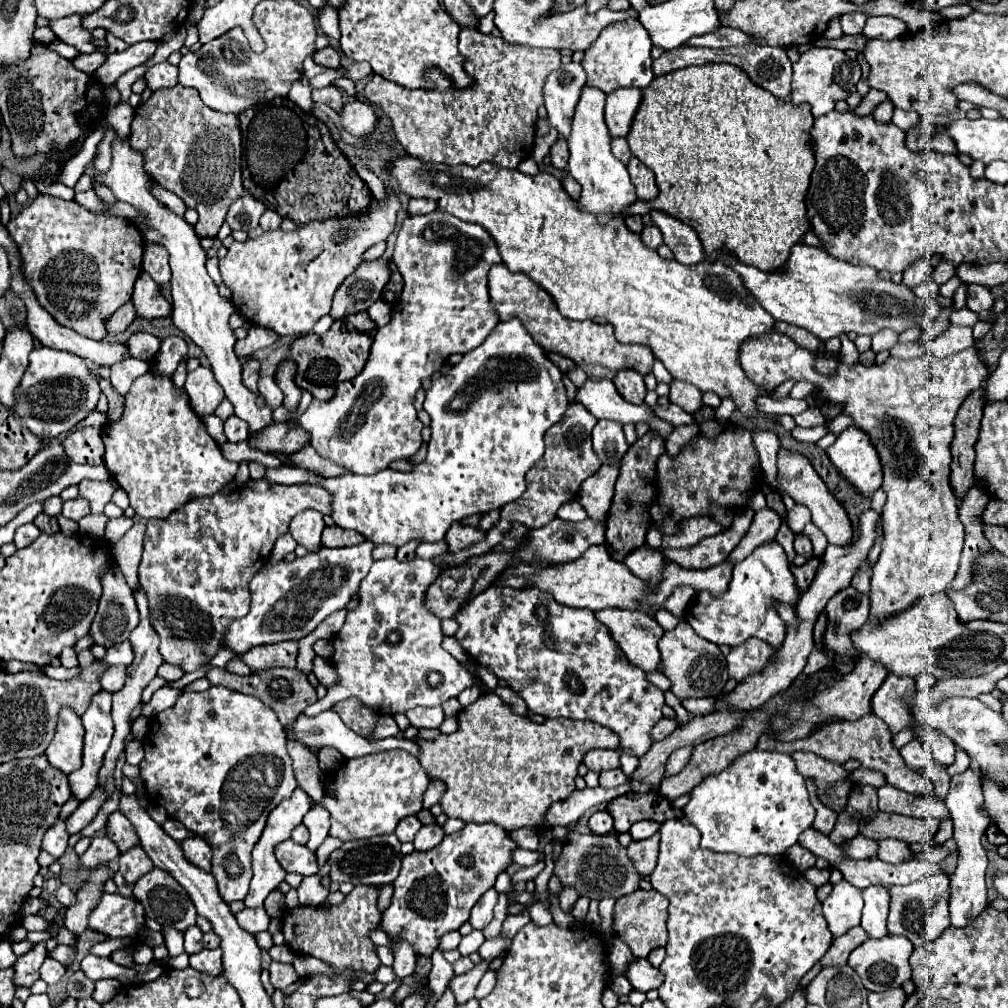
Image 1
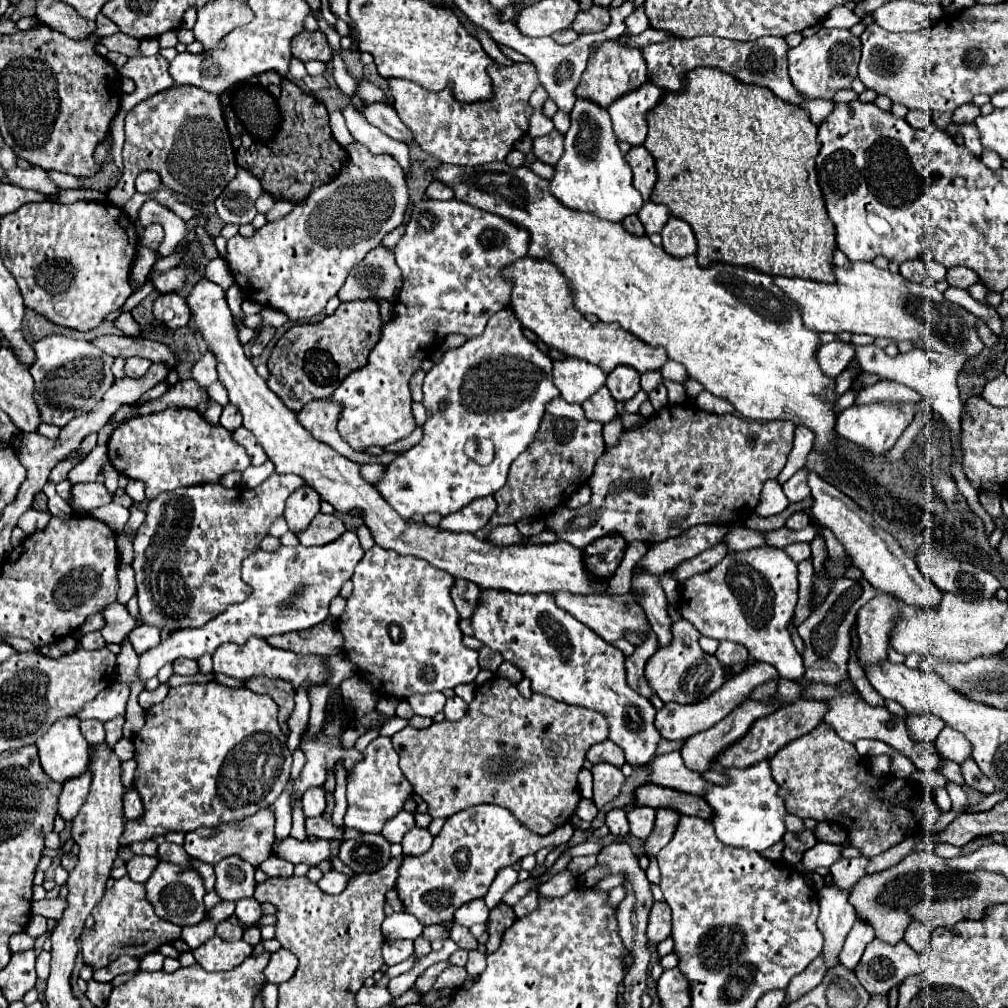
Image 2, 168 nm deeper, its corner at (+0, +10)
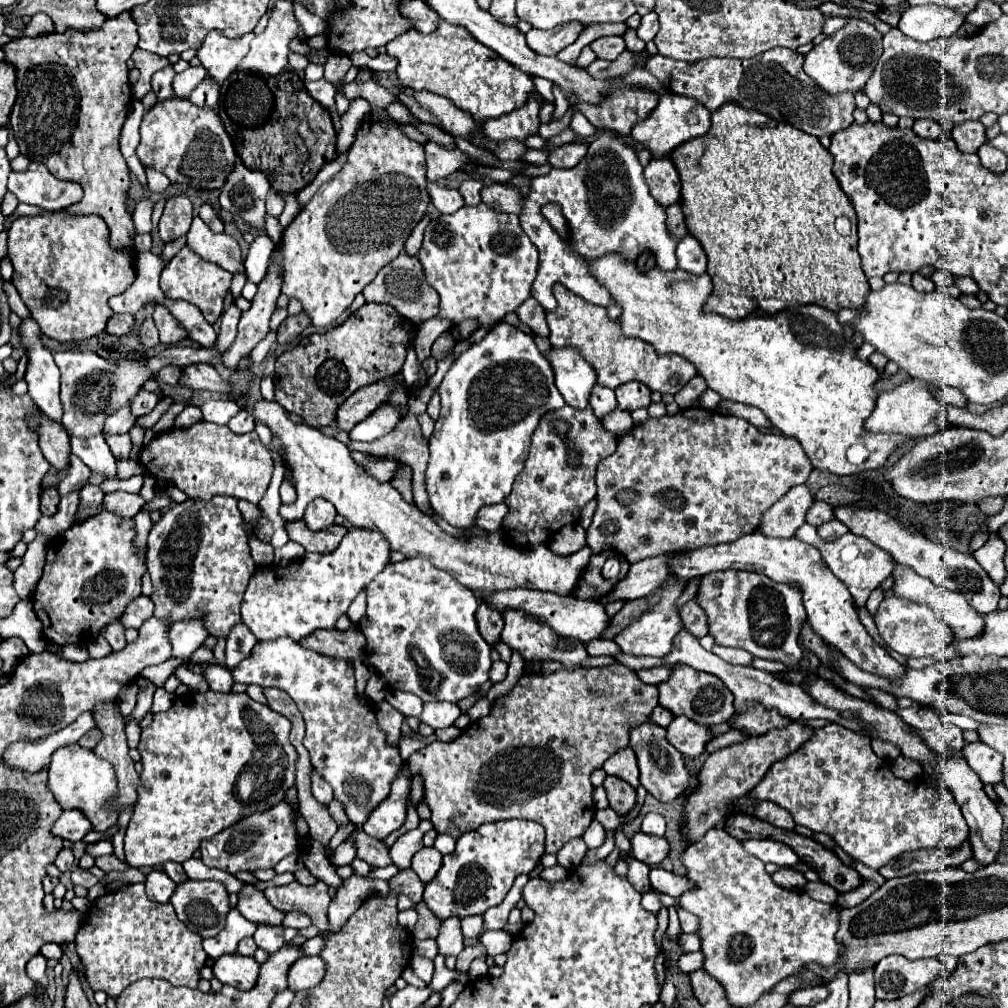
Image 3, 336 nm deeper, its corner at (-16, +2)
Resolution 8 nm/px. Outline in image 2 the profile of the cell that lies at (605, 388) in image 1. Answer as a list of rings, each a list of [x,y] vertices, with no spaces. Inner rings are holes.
[[[566,357],[554,361],[552,377],[562,399],[568,403],[584,403],[594,391],[604,385],[606,373],[588,361]]]

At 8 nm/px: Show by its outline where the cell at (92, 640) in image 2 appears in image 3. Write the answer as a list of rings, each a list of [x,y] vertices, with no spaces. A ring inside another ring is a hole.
[[[116,621],[112,625],[108,625],[108,629],[102,631],[102,635],[106,637],[106,641],[110,643],[112,651],[120,651],[124,645],[126,645],[126,639],[124,639],[124,627]]]

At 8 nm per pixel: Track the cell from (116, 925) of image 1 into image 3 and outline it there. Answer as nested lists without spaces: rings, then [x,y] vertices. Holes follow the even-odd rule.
[[[132,883],[130,887],[122,891],[108,891],[104,897],[92,901],[86,925],[76,935],[76,949],[80,955],[80,961],[86,967],[86,979],[94,991],[102,989],[112,997],[118,997],[124,987],[130,983],[142,979],[142,977],[160,977],[170,981],[176,987],[196,987],[198,985],[198,969],[206,961],[206,953],[202,949],[202,937],[188,931],[180,919],[176,919],[174,907],[170,903],[154,903],[146,897],[144,883]]]

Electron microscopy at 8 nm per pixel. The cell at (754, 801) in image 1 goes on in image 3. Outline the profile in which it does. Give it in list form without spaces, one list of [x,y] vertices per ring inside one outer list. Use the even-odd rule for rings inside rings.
[[[749,839],[744,841],[744,849],[764,863],[776,863],[780,867],[796,867],[800,863],[800,857],[776,839]]]

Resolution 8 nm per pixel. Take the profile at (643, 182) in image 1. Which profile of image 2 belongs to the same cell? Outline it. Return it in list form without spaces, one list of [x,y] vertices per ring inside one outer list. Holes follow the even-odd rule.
[[[632,147],[626,153],[626,161],[630,163],[634,171],[634,187],[642,193],[644,201],[650,199],[650,193],[656,185],[656,167],[654,167],[654,157],[646,151],[646,147]]]

